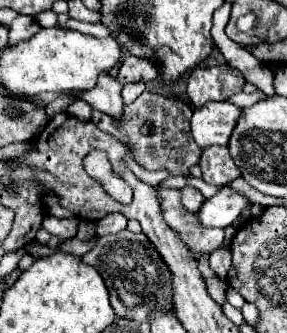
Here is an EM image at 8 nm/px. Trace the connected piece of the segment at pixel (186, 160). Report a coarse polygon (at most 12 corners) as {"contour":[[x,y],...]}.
{"contour":[[144,91],[118,123],[90,121],[134,147],[148,171],[188,175],[202,149],[188,105]]}

